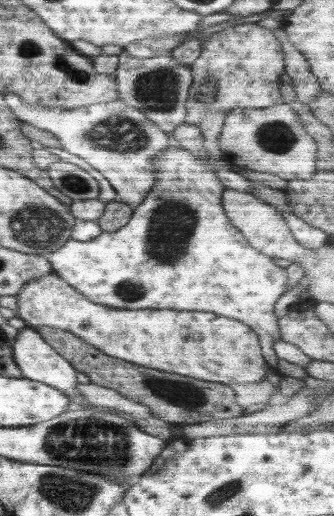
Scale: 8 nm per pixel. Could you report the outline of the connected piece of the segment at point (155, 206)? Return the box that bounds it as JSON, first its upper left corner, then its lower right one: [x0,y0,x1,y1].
[46,143,288,369]

